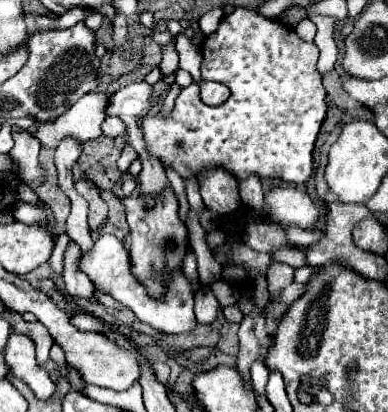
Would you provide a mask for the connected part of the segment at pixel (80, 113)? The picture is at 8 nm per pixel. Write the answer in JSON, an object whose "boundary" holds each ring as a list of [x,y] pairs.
{"boundary":[[[105,92],[81,96],[53,122],[39,124],[35,132],[31,132],[31,136],[35,136],[41,146],[49,150],[55,150],[65,138],[73,138],[81,144],[99,138],[103,134],[101,124],[105,120],[105,98],[109,98],[109,94]]]}

